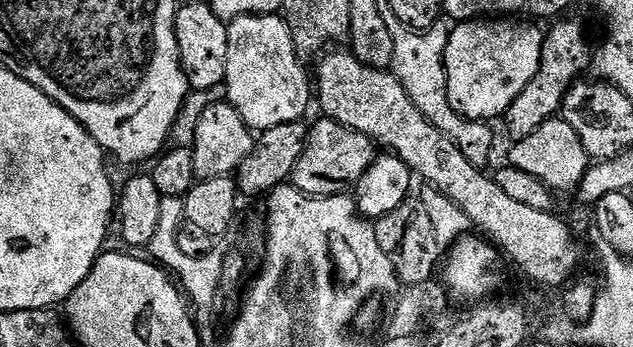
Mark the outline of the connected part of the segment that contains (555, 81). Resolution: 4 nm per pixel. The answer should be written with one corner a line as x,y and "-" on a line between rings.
568,18
557,19
553,23
557,24
544,32
538,72
534,74
534,78
530,78
526,88
514,98
514,102
502,117
502,123
508,127
509,141
515,142
522,138
530,138
530,134
534,134
538,126
553,119
563,109
564,99
573,84
589,71
593,53
584,41
584,32
580,29
578,21
564,19

